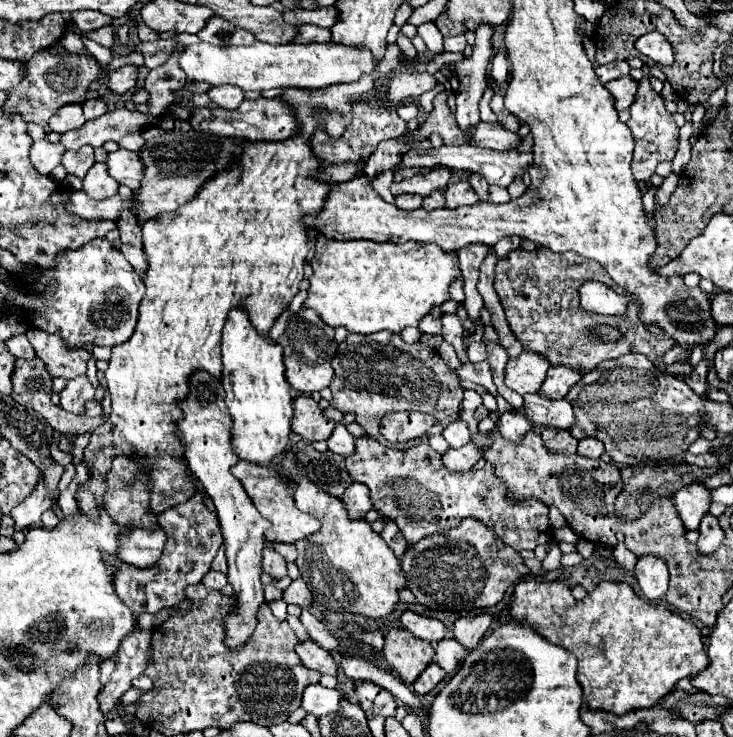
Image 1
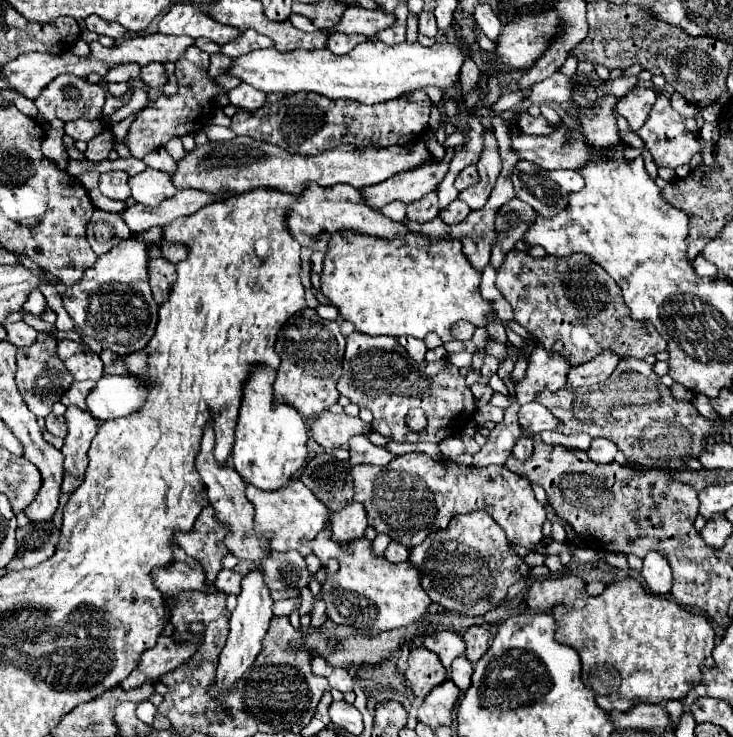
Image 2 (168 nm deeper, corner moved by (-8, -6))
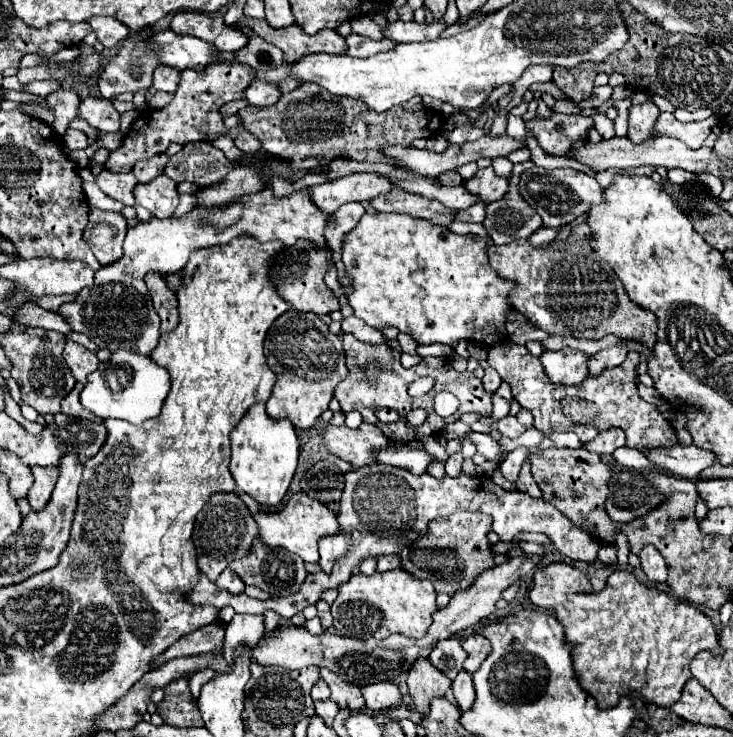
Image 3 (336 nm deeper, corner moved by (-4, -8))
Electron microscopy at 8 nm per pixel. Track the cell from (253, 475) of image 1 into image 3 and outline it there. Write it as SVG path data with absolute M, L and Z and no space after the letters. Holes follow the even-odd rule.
M295 494L281 510L277 512L257 512L253 520L259 526L259 540L271 548L285 548L289 552L299 554L305 562L317 562L319 552L317 552L317 540L321 536L329 536L339 532L339 522L337 516L317 500L309 500L307 496Z

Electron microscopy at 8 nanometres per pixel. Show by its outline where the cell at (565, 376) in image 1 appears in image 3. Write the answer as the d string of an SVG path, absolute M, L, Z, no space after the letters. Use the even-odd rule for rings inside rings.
M613 346L613 348L607 348L607 350L601 350L593 356L589 356L589 362L587 362L587 370L589 370L589 376L601 376L607 368L613 368L613 366L619 366L625 356L627 356L627 348L621 348L621 346Z

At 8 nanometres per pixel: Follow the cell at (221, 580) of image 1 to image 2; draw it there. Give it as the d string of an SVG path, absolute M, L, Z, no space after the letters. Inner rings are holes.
M223 568L223 570L219 572L217 580L215 580L215 586L217 586L221 592L225 592L225 594L239 594L239 590L241 590L241 580L243 580L243 576L235 574L233 570Z

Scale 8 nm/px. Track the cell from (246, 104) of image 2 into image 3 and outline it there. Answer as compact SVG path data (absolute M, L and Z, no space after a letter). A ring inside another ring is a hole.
M253 80L247 88L245 88L245 100L251 106L273 106L279 100L281 92L277 90L275 84L271 82L261 82L261 80Z

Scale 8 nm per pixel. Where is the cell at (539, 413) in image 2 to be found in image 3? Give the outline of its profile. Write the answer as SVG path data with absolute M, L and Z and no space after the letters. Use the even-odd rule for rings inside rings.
M505 416L505 418L501 418L501 420L497 422L497 428L499 428L501 434L507 436L507 438L517 438L517 436L523 434L523 426L519 424L519 420L517 420L515 416Z

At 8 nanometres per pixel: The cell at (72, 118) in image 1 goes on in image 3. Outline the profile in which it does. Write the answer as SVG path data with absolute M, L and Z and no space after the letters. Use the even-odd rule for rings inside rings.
M69 128L69 130L65 132L63 142L65 142L65 146L71 148L71 150L75 150L75 148L87 148L87 146L89 146L85 132L81 132L81 130L73 130L73 128Z

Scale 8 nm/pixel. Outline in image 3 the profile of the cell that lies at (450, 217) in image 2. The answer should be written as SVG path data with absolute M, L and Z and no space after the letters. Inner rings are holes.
M477 202L471 208L459 210L455 214L455 220L461 220L461 222L483 222L483 216L485 216L485 204Z

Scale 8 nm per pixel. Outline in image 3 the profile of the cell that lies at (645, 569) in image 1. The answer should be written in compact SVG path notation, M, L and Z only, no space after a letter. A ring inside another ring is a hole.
M649 544L641 550L639 558L641 558L641 570L645 572L645 576L655 584L663 584L667 578L667 564L663 556Z

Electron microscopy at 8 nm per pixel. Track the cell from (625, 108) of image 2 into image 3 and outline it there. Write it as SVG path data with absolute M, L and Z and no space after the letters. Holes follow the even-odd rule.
M653 102L633 104L629 108L629 130L627 136L631 142L639 144L651 136L651 128L655 124L655 116L659 116L659 108Z

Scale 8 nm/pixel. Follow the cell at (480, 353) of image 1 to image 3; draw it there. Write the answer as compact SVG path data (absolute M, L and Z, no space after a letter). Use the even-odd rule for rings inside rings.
M485 368L485 376L483 376L483 386L487 392L495 392L501 384L501 376L495 372L495 368Z

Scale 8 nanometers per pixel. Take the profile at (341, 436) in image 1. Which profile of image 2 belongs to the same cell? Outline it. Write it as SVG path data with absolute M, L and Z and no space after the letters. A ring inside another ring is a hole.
M367 436L351 438L351 464L377 464L383 466L395 458L385 446L375 446Z

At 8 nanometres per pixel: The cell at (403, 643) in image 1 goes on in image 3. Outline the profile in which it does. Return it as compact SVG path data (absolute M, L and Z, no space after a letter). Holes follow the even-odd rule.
M427 658L415 660L407 672L407 688L415 708L421 714L427 714L431 698L445 696L449 686L451 686L451 680L443 676L435 666L431 666Z

